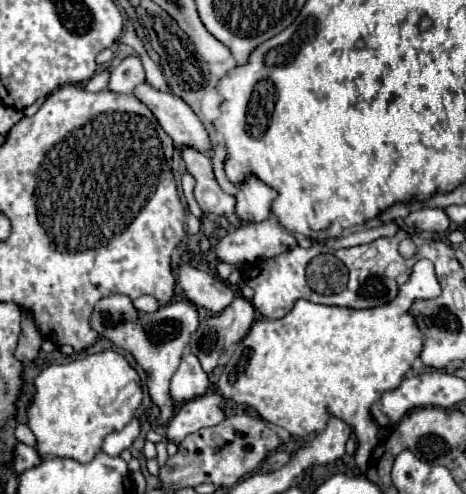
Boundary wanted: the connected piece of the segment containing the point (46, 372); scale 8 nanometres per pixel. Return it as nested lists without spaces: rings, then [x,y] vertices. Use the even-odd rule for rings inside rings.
[[[104,350],[68,364],[50,364],[34,378],[34,396],[26,408],[28,428],[36,436],[40,458],[60,456],[90,462],[110,432],[122,430],[142,402],[136,370],[124,356]]]

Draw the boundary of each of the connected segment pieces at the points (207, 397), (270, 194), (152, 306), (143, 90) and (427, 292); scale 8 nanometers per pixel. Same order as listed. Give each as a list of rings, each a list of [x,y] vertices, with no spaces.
[[[204,394],[180,408],[180,412],[170,420],[166,428],[166,438],[174,444],[180,444],[190,432],[196,432],[198,428],[210,424],[218,424],[224,418],[222,398],[218,394]]]
[[[248,178],[238,190],[236,214],[242,218],[242,222],[262,222],[270,216],[270,204],[276,196],[276,190],[258,178]]]
[[[140,296],[136,300],[132,300],[134,306],[138,310],[158,310],[160,308],[160,302],[154,298],[154,296]]]
[[[148,82],[138,84],[132,94],[150,108],[158,124],[166,130],[166,134],[174,140],[178,148],[182,148],[184,144],[190,144],[198,148],[200,152],[208,150],[210,146],[208,134],[202,122],[198,120],[198,116],[192,112],[192,108],[184,100],[176,98],[174,94],[160,92],[152,88]]]
[[[418,260],[398,298],[394,298],[390,304],[384,304],[382,308],[350,310],[298,300],[292,312],[284,318],[254,322],[250,332],[236,346],[228,364],[224,366],[218,388],[226,400],[254,408],[264,420],[286,428],[294,436],[322,432],[332,416],[344,420],[358,438],[356,464],[366,472],[368,458],[378,444],[378,426],[370,416],[370,406],[380,400],[384,392],[398,388],[400,380],[422,350],[422,334],[418,328],[414,328],[408,308],[414,298],[434,298],[440,296],[440,292],[442,288],[434,274],[434,264],[430,264],[430,260]]]

